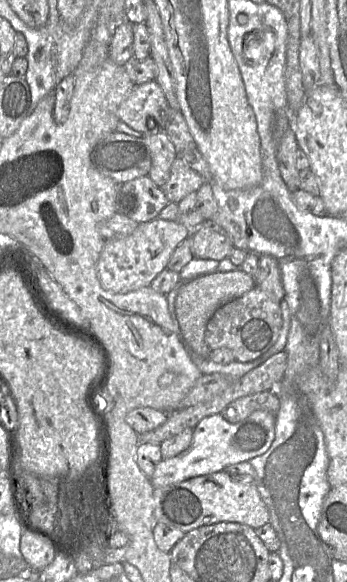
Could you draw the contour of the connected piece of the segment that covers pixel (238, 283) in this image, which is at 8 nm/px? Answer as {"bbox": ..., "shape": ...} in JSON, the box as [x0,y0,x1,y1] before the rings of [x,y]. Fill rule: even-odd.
{"bbox":[175,269,256,358],"shape":[[[242,269],[203,274],[188,282],[184,282],[179,287],[175,299],[175,313],[180,336],[187,348],[203,358],[210,358],[212,350],[205,341],[208,321],[220,306],[242,296],[254,286],[256,286],[254,277]]]}

